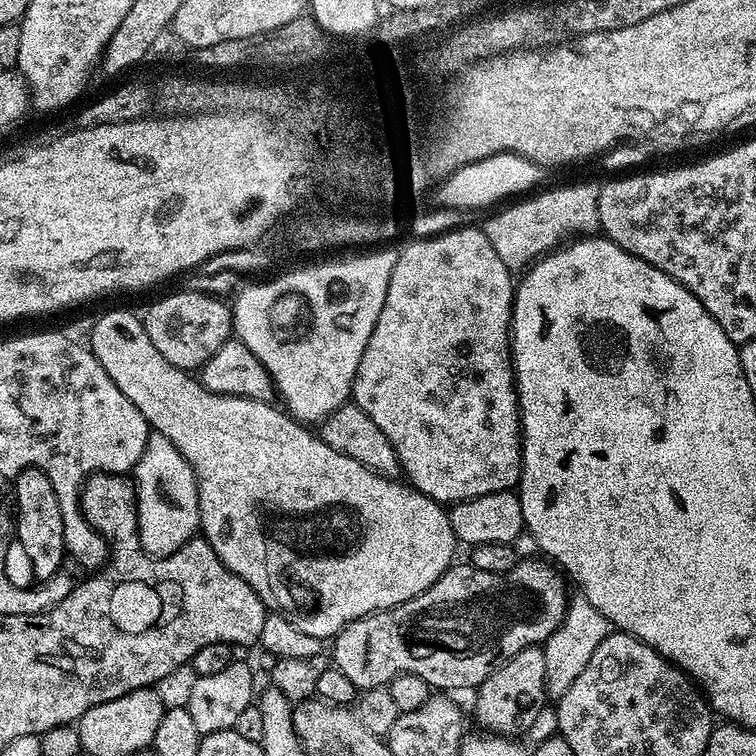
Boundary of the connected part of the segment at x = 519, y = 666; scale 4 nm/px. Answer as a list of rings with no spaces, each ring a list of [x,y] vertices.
[[[543,647],[523,648],[521,652],[505,660],[501,668],[495,668],[481,682],[480,687],[475,689],[474,696],[476,696],[476,720],[480,723],[477,725],[483,731],[509,738],[519,737],[519,732],[520,735],[527,734],[534,723],[534,718],[537,718],[546,707],[546,658]]]

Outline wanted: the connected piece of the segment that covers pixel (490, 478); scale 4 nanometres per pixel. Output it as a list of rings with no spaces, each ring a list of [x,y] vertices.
[[[460,227],[451,231],[441,232],[431,238],[416,238],[411,241],[404,249],[399,249],[394,268],[389,276],[389,282],[386,286],[385,301],[382,302],[381,313],[374,322],[374,328],[366,342],[366,348],[362,350],[361,361],[358,362],[358,370],[356,377],[352,383],[351,403],[357,404],[361,410],[370,418],[370,422],[374,422],[374,426],[378,426],[378,430],[382,430],[382,434],[386,434],[386,438],[390,440],[390,446],[394,448],[394,454],[400,463],[400,471],[406,477],[407,483],[411,487],[416,488],[422,494],[426,494],[430,499],[435,500],[437,504],[451,506],[453,504],[461,504],[464,500],[473,500],[480,498],[482,494],[494,494],[495,492],[507,492],[515,489],[520,482],[520,404],[516,401],[516,377],[512,370],[512,350],[510,347],[510,333],[512,331],[512,298],[514,295],[514,276],[508,267],[498,258],[498,254],[494,252],[486,234],[479,227]]]

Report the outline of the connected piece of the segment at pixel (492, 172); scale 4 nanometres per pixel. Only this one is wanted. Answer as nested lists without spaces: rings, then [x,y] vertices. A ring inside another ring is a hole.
[[[501,152],[487,156],[478,162],[468,163],[451,175],[445,177],[436,190],[436,204],[443,208],[476,209],[498,204],[498,201],[512,195],[522,196],[529,193],[534,186],[540,185],[548,175],[543,164],[530,162],[521,155],[512,152]]]

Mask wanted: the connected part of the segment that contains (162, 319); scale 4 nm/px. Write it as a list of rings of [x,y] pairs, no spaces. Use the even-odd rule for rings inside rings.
[[[172,292],[154,301],[142,319],[150,342],[154,342],[154,350],[158,350],[166,362],[185,370],[203,368],[234,336],[229,305],[204,292]]]

